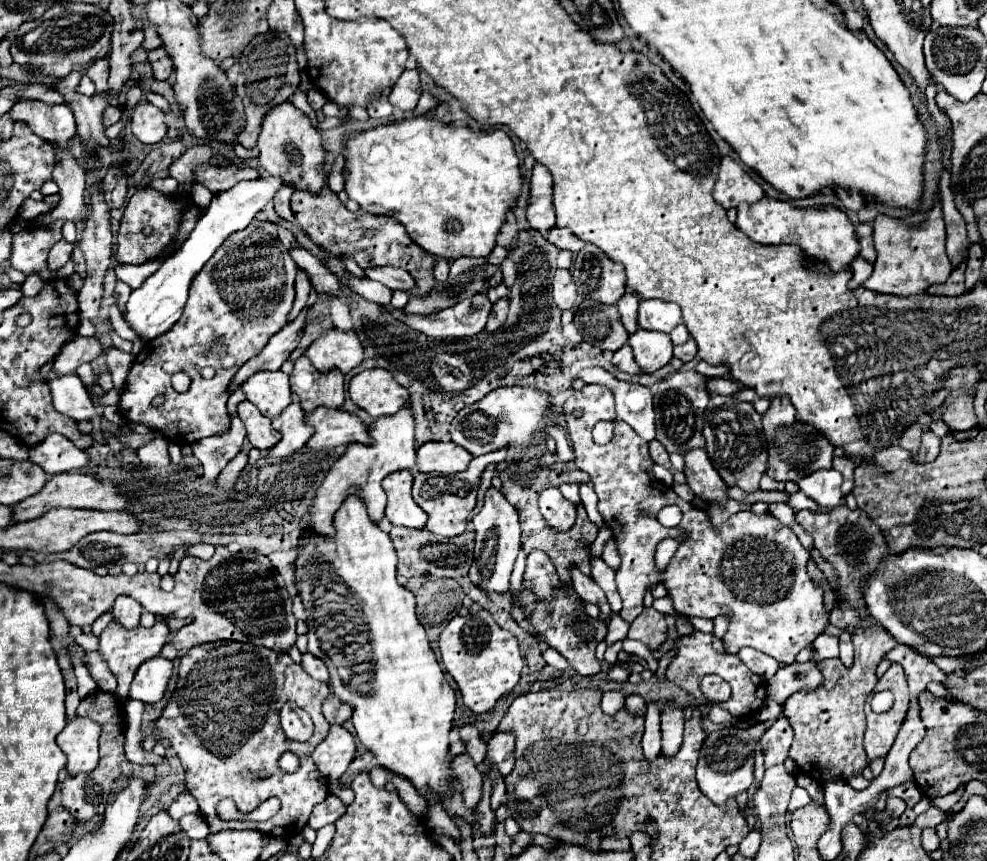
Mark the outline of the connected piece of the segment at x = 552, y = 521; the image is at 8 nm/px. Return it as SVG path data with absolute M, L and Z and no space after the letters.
M549 487L539 497L539 511L547 527L555 531L569 531L576 520L577 505L567 501L557 487Z

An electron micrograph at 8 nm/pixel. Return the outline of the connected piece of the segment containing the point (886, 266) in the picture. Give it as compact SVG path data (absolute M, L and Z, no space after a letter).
M937 201L935 209L927 213L929 219L921 227L909 227L907 223L879 215L873 223L873 239L877 249L877 261L873 275L863 283L865 289L875 293L909 297L925 293L929 285L945 283L953 271L953 265L945 253L945 223L941 213L941 203Z

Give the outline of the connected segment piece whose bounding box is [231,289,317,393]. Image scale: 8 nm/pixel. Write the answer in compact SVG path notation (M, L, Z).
M311 289L309 301L307 301L305 309L299 313L299 317L297 317L293 323L285 325L277 335L273 335L273 337L269 339L267 349L263 349L263 355L259 355L257 359L251 359L249 363L245 363L245 365L237 371L237 375L235 375L233 383L231 383L231 393L233 393L249 375L253 375L255 371L261 371L261 369L263 369L263 371L269 371L269 369L271 369L271 371L279 371L279 369L281 369L281 365L289 359L289 353L299 345L299 339L303 337L303 327L305 327L307 309L313 307L315 301L317 301L317 291Z

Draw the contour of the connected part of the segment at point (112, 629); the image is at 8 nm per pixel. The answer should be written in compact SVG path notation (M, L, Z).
M111 621L105 631L101 633L99 637L99 653L105 657L105 661L109 663L113 675L117 677L119 681L119 699L121 701L127 701L127 693L129 693L129 685L133 681L133 675L135 671L139 669L141 663L145 663L147 659L153 659L161 653L163 645L165 645L165 639L169 635L169 629L167 625L161 621L161 623L155 623L151 629L145 629L145 627L135 627L135 629L125 629L121 623L117 621Z

